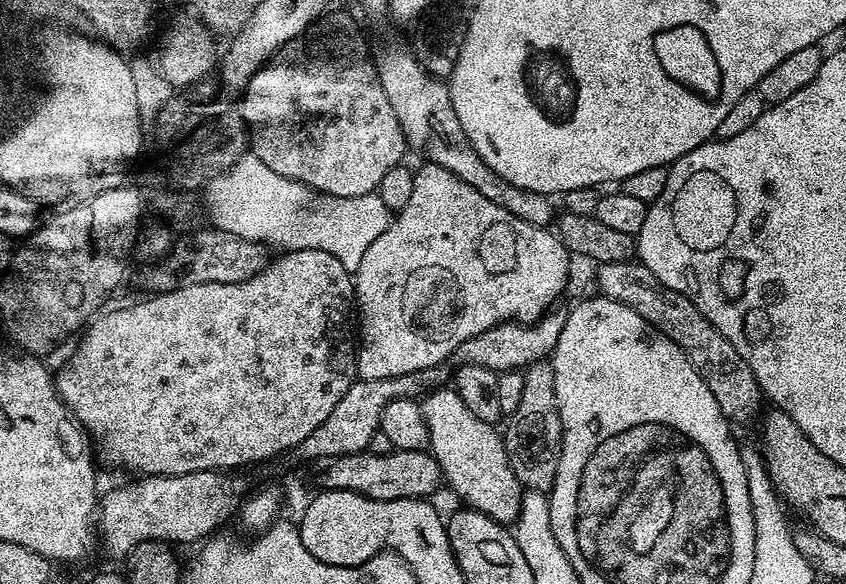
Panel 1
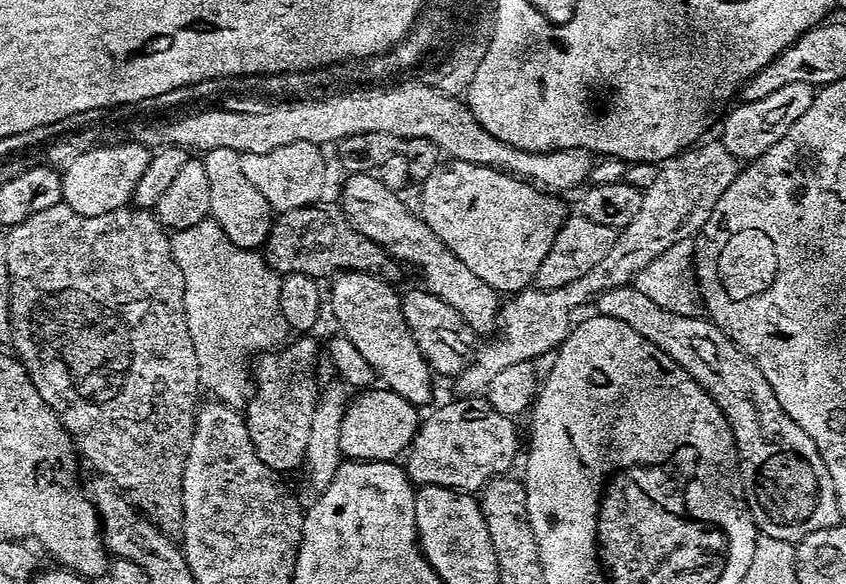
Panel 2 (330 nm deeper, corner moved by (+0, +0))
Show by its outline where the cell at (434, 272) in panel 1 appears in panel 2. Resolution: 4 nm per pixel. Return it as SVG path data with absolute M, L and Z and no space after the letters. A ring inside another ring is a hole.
M453 159L437 163L436 169L422 182L422 188L428 191L428 196L420 200L420 219L430 226L430 230L434 230L434 234L438 234L440 241L459 260L466 262L466 266L470 266L470 270L482 278L482 282L500 294L522 292L535 281L538 266L542 264L542 258L548 253L566 219L564 204L560 201L563 199L559 195L549 194L529 181L481 164Z

